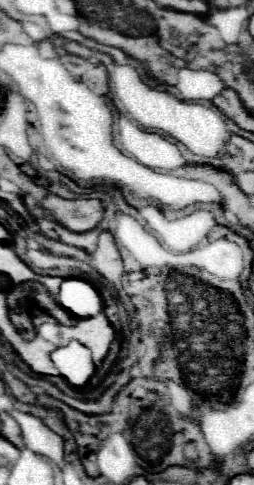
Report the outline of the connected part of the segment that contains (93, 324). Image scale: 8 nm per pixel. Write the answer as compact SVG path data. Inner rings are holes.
M104 312L90 316L88 320L82 320L80 344L90 348L94 364L100 364L104 360L114 336L116 336L114 326L110 324Z

